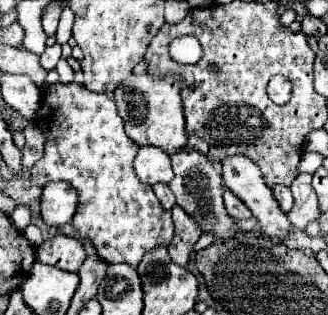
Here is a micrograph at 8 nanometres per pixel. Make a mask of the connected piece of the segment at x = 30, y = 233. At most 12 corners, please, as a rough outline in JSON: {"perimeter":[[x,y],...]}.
{"perimeter":[[30,224],[23,235],[38,248],[43,244],[41,230]]}

